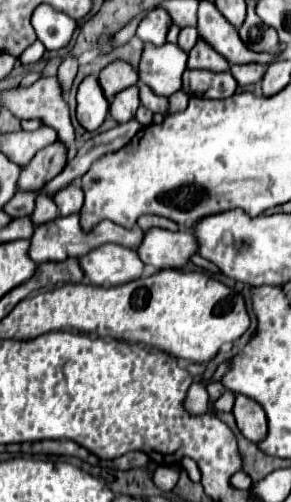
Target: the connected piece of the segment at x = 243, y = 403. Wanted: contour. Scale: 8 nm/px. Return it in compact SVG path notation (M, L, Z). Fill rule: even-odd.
M236 395L236 405L234 405L232 413L236 417L238 429L242 431L242 435L248 441L258 443L266 437L266 433L268 433L266 415L264 415L264 409L256 401L242 397L242 395Z

